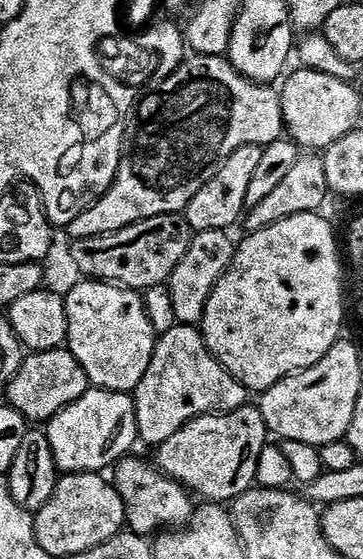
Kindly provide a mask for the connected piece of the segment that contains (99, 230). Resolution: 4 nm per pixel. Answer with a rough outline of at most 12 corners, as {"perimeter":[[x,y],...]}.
{"perimeter":[[187,57],[137,103],[110,191],[71,239],[181,214],[282,99]]}

